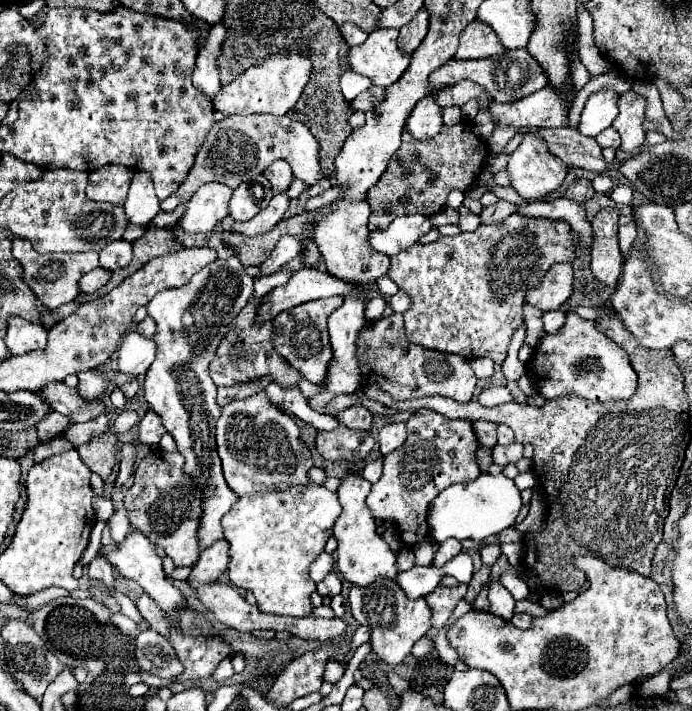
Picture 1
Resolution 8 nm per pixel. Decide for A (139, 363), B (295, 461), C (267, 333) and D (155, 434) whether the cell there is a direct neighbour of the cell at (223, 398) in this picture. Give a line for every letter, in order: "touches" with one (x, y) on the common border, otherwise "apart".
A: apart
B: touches (243, 398)
C: touches (246, 382)
D: apart

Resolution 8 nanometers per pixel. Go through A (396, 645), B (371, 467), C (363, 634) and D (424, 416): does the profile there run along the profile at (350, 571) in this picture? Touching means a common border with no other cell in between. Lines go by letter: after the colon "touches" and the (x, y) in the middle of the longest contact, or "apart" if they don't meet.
A: touches (374, 581)
B: touches (366, 478)
C: apart
D: touches (369, 508)

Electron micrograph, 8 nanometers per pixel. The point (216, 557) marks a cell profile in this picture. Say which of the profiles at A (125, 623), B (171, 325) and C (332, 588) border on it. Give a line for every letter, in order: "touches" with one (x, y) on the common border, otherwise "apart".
A: apart
B: touches (212, 544)
C: apart

